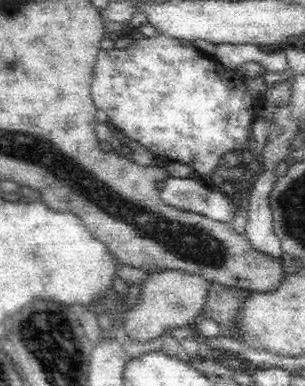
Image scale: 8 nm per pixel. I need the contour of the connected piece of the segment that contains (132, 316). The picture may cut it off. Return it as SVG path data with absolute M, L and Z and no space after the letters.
M163 270L147 272L142 285L140 297L128 311L123 328L128 335L138 340L150 340L157 336L169 334L175 328L193 327L204 317L204 305L214 283L200 274Z

